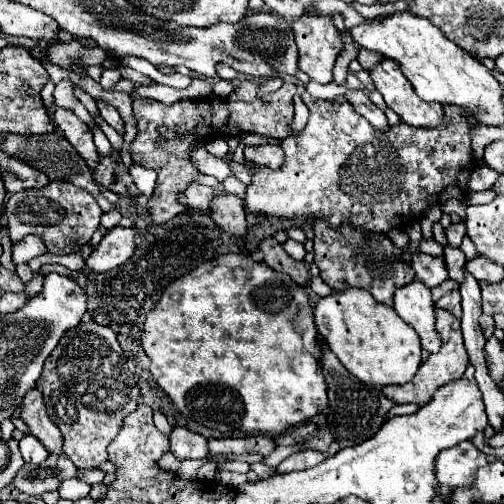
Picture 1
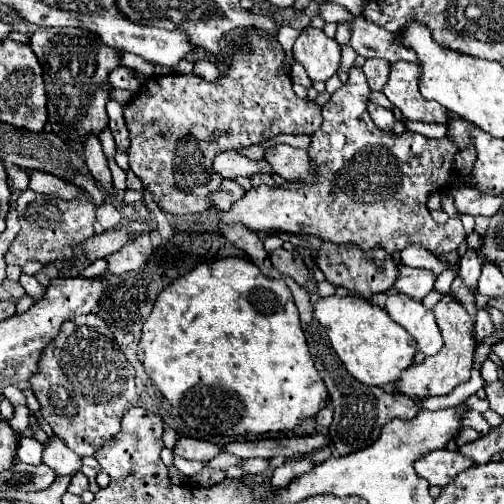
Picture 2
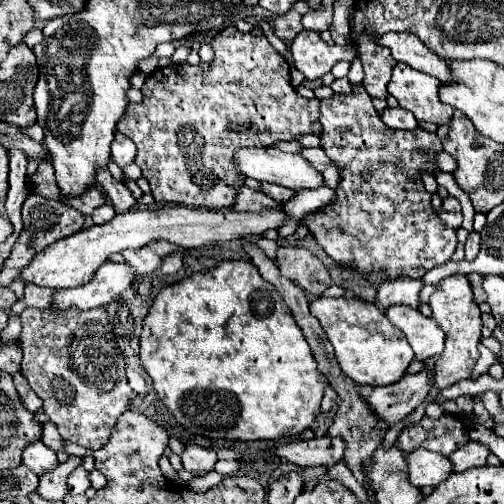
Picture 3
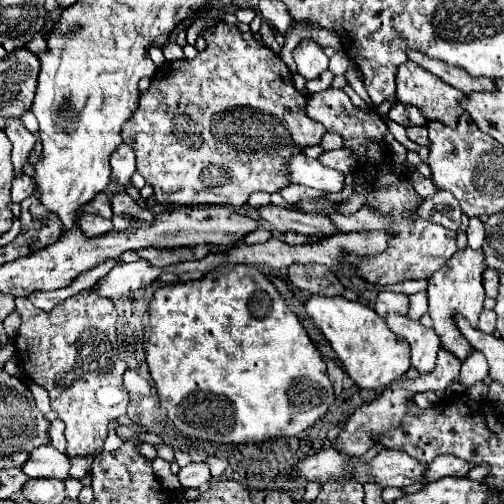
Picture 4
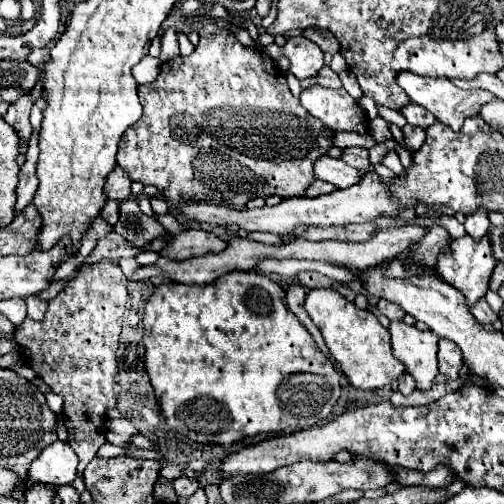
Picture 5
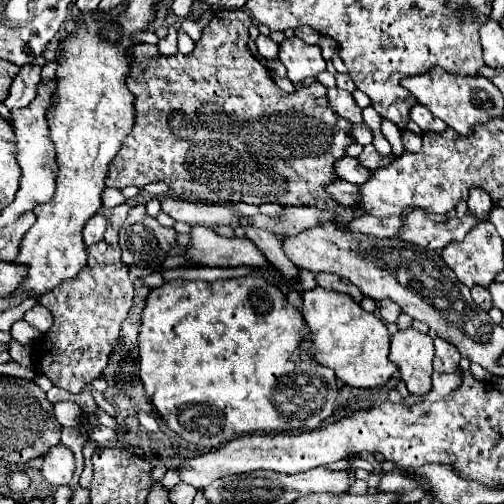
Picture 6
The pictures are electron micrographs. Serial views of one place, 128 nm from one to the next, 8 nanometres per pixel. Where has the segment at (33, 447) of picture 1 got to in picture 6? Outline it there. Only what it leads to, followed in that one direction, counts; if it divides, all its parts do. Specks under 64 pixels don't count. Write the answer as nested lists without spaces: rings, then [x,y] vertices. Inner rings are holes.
[[[54,446],[50,452],[44,456],[42,464],[42,476],[52,484],[52,486],[62,486],[70,484],[72,474],[74,474],[74,458],[72,452],[64,446]]]

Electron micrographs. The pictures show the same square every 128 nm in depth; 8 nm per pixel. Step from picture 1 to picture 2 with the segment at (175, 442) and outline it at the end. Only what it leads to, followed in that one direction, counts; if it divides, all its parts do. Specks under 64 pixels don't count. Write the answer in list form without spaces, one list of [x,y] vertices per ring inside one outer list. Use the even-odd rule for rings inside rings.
[[[180,438],[180,442],[174,448],[174,454],[186,458],[186,460],[196,460],[196,462],[208,462],[214,456],[218,456],[220,448],[212,442],[206,440],[196,440],[196,438]]]

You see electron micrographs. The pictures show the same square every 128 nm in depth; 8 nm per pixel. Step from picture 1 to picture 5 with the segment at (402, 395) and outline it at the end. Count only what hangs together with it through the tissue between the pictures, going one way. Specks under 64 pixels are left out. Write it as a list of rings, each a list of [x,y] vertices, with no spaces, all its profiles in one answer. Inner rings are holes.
[[[490,232],[482,238],[482,240],[474,240],[472,236],[462,236],[458,240],[450,242],[450,252],[442,252],[438,256],[438,264],[436,270],[440,272],[440,276],[444,276],[444,280],[448,280],[448,284],[462,288],[468,306],[472,306],[480,296],[484,296],[488,292],[488,282],[492,276],[492,270],[496,266],[496,260],[492,258],[492,246],[490,246]]]

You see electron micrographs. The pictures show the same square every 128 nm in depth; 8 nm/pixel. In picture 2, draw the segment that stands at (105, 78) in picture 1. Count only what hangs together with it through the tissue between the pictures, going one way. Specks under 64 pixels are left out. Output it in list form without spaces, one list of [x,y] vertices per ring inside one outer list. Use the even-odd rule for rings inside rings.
[[[120,66],[110,72],[110,84],[114,88],[124,88],[124,90],[138,90],[138,78],[134,78],[134,72],[126,66]]]

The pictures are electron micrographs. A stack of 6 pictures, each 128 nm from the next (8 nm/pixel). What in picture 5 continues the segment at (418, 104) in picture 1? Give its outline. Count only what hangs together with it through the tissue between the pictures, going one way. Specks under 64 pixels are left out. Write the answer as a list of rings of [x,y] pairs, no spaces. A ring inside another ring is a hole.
[[[402,72],[398,76],[398,84],[400,88],[410,96],[412,102],[424,106],[428,112],[432,112],[436,116],[438,122],[448,124],[454,132],[460,132],[462,122],[470,116],[476,116],[480,112],[480,108],[488,102],[492,102],[492,92],[488,90],[460,90],[458,86],[454,86],[450,80],[440,80],[440,78],[428,78],[428,76],[416,76],[412,72]]]

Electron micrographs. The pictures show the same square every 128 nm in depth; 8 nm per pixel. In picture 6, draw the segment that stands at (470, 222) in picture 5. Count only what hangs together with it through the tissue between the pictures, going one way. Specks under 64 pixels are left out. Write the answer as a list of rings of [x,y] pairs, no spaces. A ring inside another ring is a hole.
[[[472,186],[470,188],[470,194],[468,194],[468,208],[476,214],[476,216],[484,216],[486,212],[492,210],[492,198],[486,190],[482,190],[480,186]]]

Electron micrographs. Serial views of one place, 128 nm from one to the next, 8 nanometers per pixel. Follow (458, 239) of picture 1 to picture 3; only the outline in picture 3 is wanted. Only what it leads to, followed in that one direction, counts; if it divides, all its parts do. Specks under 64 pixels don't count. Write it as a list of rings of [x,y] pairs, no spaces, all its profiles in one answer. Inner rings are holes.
[[[354,86],[352,96],[334,94],[332,98],[320,100],[320,106],[322,148],[332,160],[340,164],[342,182],[336,190],[338,198],[332,204],[328,204],[324,212],[314,212],[304,218],[314,240],[340,266],[350,268],[362,276],[378,272],[384,276],[384,280],[396,280],[400,276],[420,280],[428,270],[448,262],[458,244],[456,232],[444,226],[442,220],[436,216],[430,204],[430,192],[426,192],[420,180],[420,170],[436,170],[434,154],[440,150],[440,138],[424,128],[416,128],[414,132],[388,128],[376,112],[372,98],[366,94],[364,86]],[[164,206],[160,210],[132,210],[114,216],[110,222],[82,228],[76,234],[58,240],[56,244],[50,244],[44,252],[32,258],[28,268],[20,270],[20,280],[24,284],[36,284],[52,290],[62,288],[76,288],[94,276],[94,272],[108,262],[110,254],[124,252],[128,248],[144,248],[150,242],[166,240],[180,248],[200,248],[210,242],[230,242],[238,238],[250,238],[260,236],[268,228],[280,228],[288,216],[284,212],[262,212],[262,214],[250,214],[250,212],[234,212],[228,210],[202,210],[202,208],[186,208],[186,206]]]

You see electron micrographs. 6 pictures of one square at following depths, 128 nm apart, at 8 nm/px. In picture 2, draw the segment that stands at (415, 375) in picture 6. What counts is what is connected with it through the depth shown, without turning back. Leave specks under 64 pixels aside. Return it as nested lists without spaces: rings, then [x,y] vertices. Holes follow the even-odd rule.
[[[396,292],[388,294],[386,312],[394,322],[398,322],[418,346],[418,352],[432,356],[442,348],[442,336],[436,326],[434,314],[422,306],[418,300],[408,300],[408,296],[396,296]]]

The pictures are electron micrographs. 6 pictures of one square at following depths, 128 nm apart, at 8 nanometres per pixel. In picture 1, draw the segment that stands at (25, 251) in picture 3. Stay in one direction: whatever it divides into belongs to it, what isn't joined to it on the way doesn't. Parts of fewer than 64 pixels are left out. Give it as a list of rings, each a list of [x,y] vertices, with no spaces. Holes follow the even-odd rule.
[[[56,180],[50,182],[46,188],[22,190],[12,194],[6,204],[6,216],[12,244],[20,242],[28,234],[36,234],[44,240],[50,254],[74,254],[82,250],[82,244],[90,242],[100,224],[102,210],[90,192],[84,192],[74,184]]]

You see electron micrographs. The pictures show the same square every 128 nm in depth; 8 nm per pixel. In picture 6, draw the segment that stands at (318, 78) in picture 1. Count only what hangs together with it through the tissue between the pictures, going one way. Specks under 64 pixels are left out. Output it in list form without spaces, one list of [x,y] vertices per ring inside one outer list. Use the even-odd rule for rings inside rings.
[[[298,36],[286,38],[280,44],[280,62],[288,70],[288,78],[298,84],[306,78],[316,78],[326,70],[326,60],[320,54],[318,44],[306,44]]]

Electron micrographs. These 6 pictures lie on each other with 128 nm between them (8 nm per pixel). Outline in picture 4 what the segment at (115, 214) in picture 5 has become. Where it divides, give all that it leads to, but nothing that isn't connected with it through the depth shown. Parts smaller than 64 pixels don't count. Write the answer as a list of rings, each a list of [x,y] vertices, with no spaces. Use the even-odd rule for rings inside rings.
[[[102,192],[100,196],[96,196],[96,200],[92,200],[92,204],[86,204],[84,206],[84,214],[98,214],[102,218],[112,218],[110,198]]]

